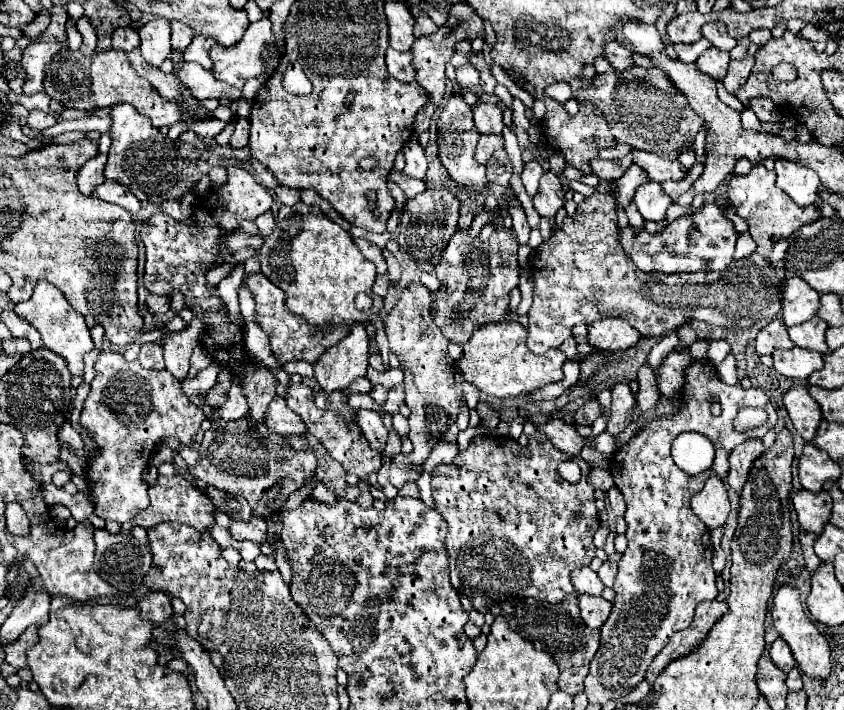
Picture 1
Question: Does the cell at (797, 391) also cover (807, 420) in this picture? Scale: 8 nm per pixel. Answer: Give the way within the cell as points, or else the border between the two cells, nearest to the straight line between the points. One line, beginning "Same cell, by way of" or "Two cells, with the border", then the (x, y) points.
Same cell, by way of (803, 411), (809, 418)

